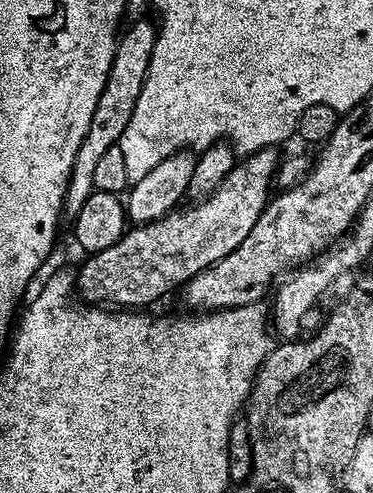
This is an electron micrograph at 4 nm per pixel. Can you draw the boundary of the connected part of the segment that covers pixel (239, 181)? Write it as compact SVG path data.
M271 148L245 155L241 160L235 161L232 172L220 180L220 188L216 188L206 198L186 204L190 206L175 208L154 222L135 225L127 229L122 238L112 244L112 248L104 248L104 252L89 255L78 274L76 270L76 290L77 293L82 293L82 298L86 301L83 303L106 303L114 308L150 308L157 298L162 298L173 290L175 293L192 276L196 276L196 272L216 264L216 260L224 260L224 256L228 256L228 252L236 249L240 240L252 232L252 224L256 224L260 212L271 197L270 185L275 185L280 165L278 153L277 149Z

